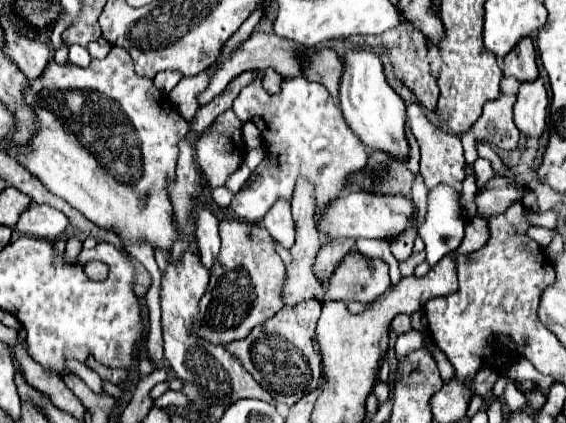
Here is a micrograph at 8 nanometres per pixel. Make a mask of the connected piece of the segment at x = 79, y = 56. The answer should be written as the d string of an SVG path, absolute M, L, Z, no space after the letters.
M69 46L69 62L85 68L85 66L89 66L91 56L89 56L87 48L81 48L81 46Z

